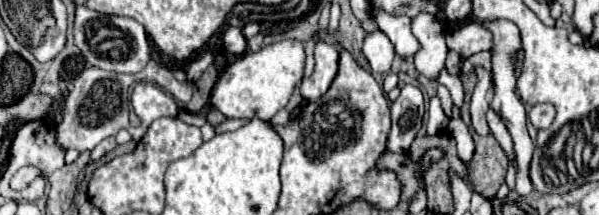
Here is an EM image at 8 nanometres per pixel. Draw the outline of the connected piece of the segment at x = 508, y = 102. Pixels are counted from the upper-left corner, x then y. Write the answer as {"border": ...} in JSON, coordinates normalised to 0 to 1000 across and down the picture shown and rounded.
{"border":[[[830,88],[830,98],[796,98],[803,126],[810,126],[820,163],[823,163],[823,219],[820,219],[820,340],[823,340],[823,470],[820,470],[820,507],[836,544],[836,563],[843,572],[843,591],[850,600],[856,665],[860,665],[860,721],[866,749],[866,795],[863,795],[863,907],[870,926],[876,926],[890,870],[886,842],[880,833],[880,777],[886,758],[886,721],[890,721],[890,656],[880,628],[880,544],[876,544],[876,488],[866,460],[866,442],[860,433],[860,293],[863,293],[863,237],[870,228],[870,191],[866,191],[866,126],[856,98],[846,88]]]}

